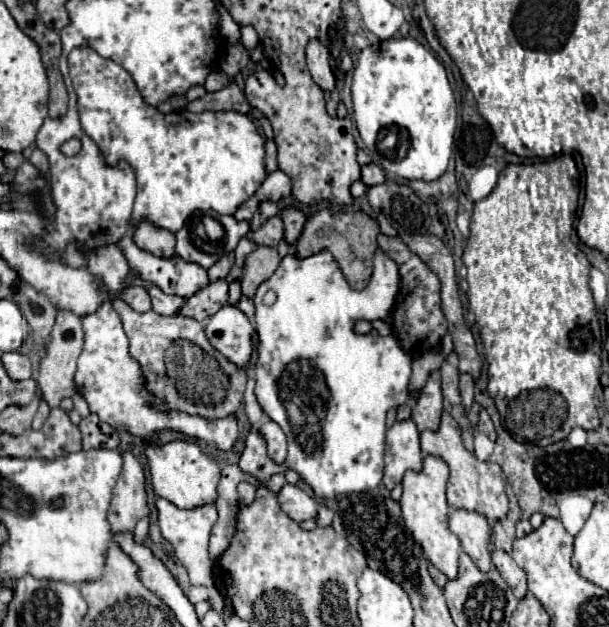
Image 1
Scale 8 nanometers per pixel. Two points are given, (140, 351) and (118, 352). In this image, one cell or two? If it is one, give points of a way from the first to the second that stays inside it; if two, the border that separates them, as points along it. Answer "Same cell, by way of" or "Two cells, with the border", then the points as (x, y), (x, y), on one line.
Two cells, with the border (117, 313), (129, 340), (130, 356), (133, 358), (133, 361), (137, 362), (137, 365), (140, 365), (141, 373), (144, 377), (144, 388), (147, 390)

